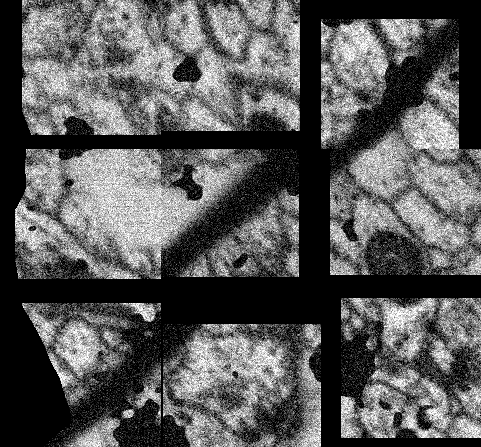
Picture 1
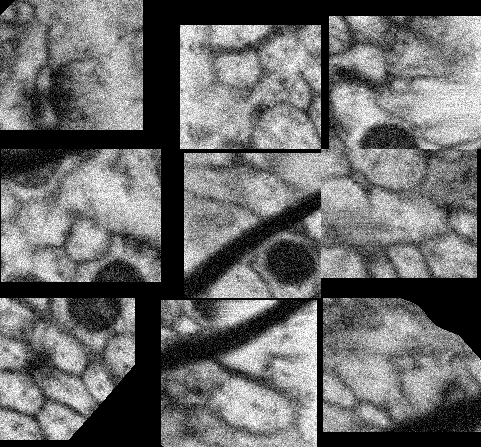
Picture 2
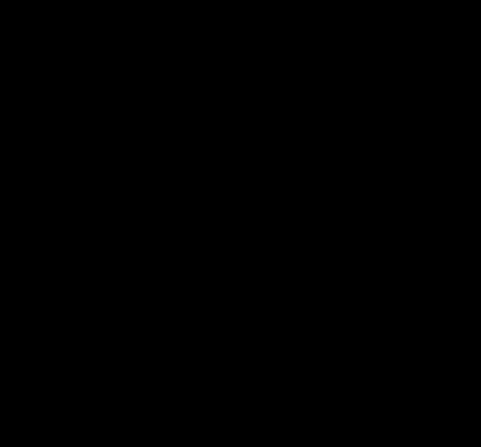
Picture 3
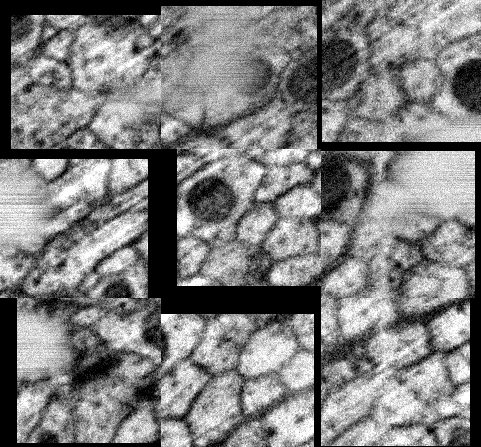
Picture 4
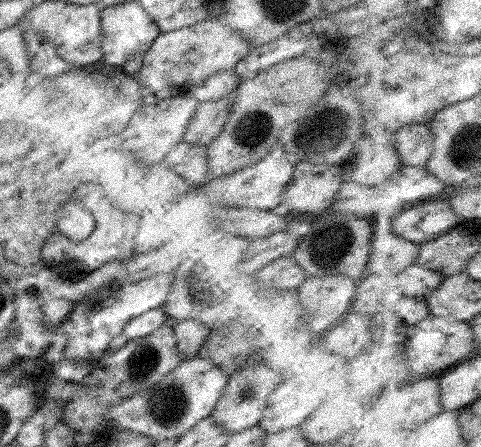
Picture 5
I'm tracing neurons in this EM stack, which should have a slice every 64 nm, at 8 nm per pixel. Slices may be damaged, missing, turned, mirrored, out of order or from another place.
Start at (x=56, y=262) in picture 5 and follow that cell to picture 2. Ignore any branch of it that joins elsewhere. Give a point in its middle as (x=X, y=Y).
(x=104, y=119)

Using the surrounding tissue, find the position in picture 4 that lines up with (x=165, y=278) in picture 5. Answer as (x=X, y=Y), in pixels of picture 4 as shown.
(x=138, y=216)

